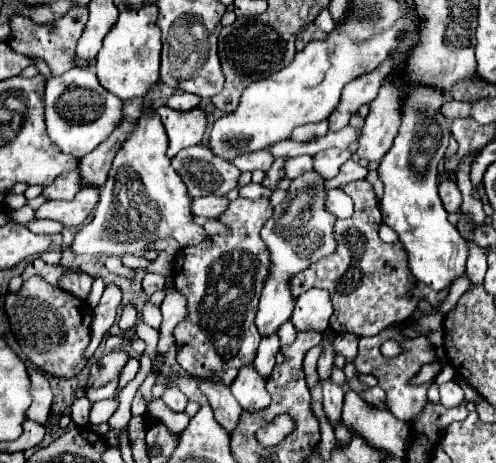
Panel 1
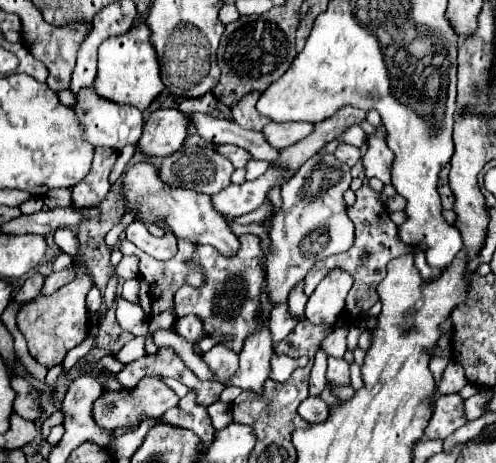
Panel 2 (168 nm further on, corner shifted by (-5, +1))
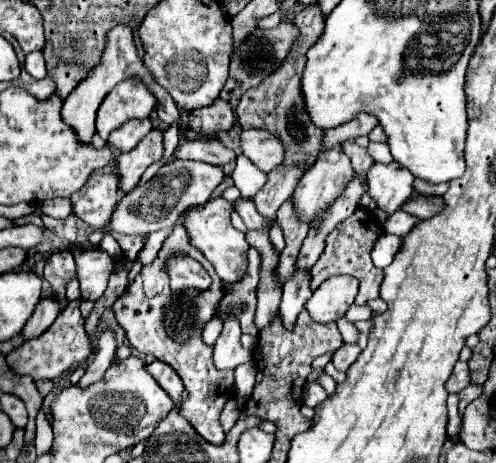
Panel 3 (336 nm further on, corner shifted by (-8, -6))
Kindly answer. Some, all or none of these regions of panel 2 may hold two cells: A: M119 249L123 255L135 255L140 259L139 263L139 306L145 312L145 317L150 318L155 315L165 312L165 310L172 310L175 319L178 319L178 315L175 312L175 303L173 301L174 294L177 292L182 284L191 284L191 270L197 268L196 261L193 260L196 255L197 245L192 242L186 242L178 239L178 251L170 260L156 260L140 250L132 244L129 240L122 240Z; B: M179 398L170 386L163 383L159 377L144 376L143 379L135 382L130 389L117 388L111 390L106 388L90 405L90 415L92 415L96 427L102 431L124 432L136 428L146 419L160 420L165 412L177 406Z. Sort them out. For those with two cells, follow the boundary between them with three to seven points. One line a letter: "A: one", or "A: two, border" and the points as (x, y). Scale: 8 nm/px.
A: one
B: one

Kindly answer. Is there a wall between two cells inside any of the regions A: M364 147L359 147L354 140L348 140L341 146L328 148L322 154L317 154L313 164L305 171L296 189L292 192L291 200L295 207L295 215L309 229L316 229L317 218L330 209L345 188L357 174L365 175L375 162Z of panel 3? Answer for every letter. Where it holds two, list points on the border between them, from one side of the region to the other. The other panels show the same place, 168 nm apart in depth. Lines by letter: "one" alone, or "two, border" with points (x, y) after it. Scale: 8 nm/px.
A: two, border (341, 146), (341, 150), (349, 159), (351, 167), (356, 174)

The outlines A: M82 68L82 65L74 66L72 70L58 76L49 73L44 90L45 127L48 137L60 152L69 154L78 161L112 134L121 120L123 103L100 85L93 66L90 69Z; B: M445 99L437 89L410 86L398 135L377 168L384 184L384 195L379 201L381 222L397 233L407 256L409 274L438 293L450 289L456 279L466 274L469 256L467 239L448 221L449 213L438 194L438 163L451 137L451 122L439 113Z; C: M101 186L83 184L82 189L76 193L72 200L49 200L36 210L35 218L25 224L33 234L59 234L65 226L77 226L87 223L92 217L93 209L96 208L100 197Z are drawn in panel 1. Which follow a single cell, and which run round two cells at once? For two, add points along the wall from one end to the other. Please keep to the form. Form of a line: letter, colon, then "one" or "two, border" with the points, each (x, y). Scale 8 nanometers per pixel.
A: one
B: one
C: two, border (35, 218), (58, 220), (65, 225)

